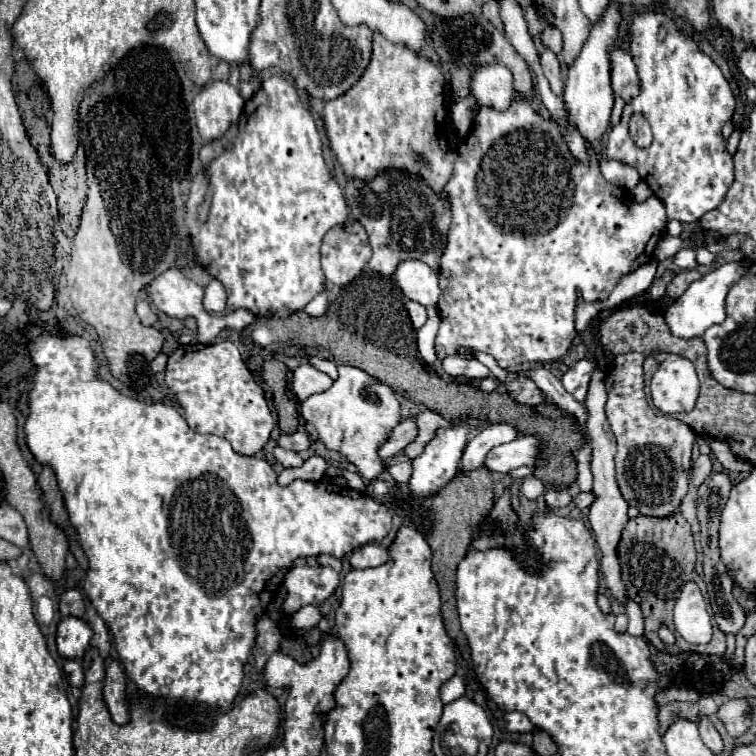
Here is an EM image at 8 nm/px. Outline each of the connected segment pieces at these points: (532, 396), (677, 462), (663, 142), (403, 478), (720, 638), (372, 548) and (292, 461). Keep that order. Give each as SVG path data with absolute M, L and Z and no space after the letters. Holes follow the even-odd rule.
M471 352L471 356L473 356L475 360L479 360L481 364L485 364L485 366L495 374L495 378L499 378L499 380L507 386L509 394L511 394L519 404L537 406L537 404L541 404L541 402L547 400L545 394L543 394L529 378L521 378L521 376L517 376L515 372L507 372L507 370L499 368L497 362L495 362L493 358L489 358L485 352Z
M629 352L615 358L615 366L605 380L607 386L605 412L611 430L617 438L615 464L617 464L617 484L621 488L623 498L629 502L629 506L639 508L643 516L669 516L679 508L683 496L687 494L689 472L691 472L691 450L697 436L685 422L663 414L655 414L651 410L643 392L643 360L645 356L641 352Z
M661 12L635 14L629 54L637 64L641 92L637 98L625 104L621 122L609 134L605 154L609 160L621 160L639 172L641 180L667 208L669 220L697 222L703 214L715 210L723 202L729 186L733 184L733 158L725 152L727 142L721 136L721 128L731 120L735 108L735 98L729 82L723 78L719 66L709 56L705 56L691 38L679 32L673 18ZM635 112L641 112L653 130L653 144L649 148L637 148L629 138L627 124Z
M399 462L399 464L391 466L389 472L397 482L407 482L411 478L411 474L413 474L413 466L411 466L411 462Z
M715 628L713 640L711 640L709 644L705 644L705 650L699 650L699 652L701 652L701 654L709 654L709 656L711 656L711 654L715 654L715 656L725 654L725 634Z
M371 542L371 544L365 544L365 546L357 548L351 554L349 562L351 562L353 568L375 568L375 566L385 564L389 558L391 556L389 556L389 550L387 548Z
M275 448L275 458L285 466L285 468L297 468L303 464L303 460L299 458L297 452L291 452L291 450L283 450L283 448Z

